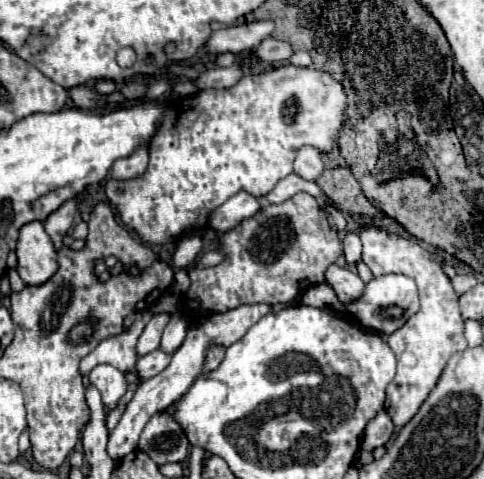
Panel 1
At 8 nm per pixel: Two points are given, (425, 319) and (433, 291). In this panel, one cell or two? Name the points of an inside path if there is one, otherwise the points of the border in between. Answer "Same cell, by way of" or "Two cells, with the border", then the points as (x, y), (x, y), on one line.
Same cell, by way of (434, 305)

